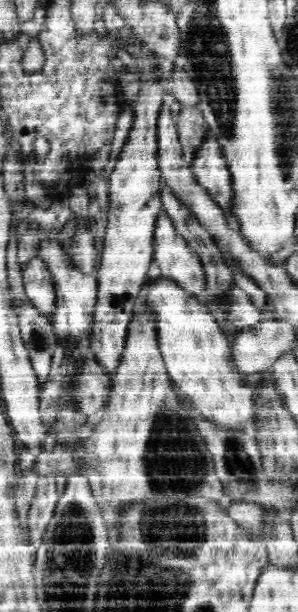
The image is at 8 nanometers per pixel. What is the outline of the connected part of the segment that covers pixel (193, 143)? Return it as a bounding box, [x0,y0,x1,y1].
[176,106,212,165]

